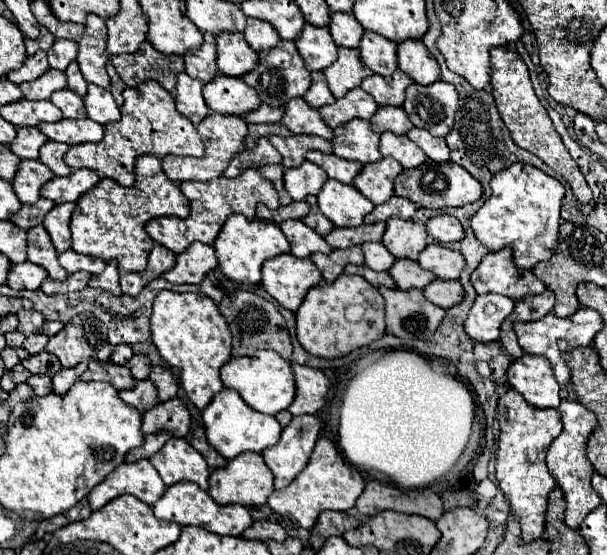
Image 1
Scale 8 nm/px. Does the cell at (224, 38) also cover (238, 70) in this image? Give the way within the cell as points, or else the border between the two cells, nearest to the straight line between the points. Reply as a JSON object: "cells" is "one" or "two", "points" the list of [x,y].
{"cells":"one","points":[[229,52]]}

